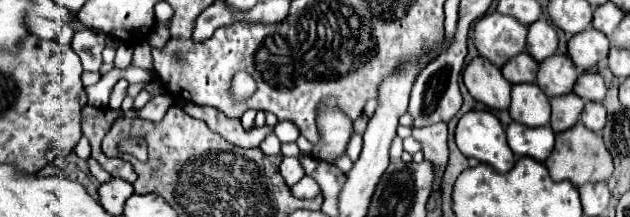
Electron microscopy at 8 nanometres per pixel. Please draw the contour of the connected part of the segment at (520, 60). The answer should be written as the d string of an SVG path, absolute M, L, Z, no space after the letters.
M521 52L517 56L513 56L503 68L503 76L511 82L511 84L521 84L521 82L533 82L535 76L537 76L537 70L539 70L539 64L527 54L527 52Z

